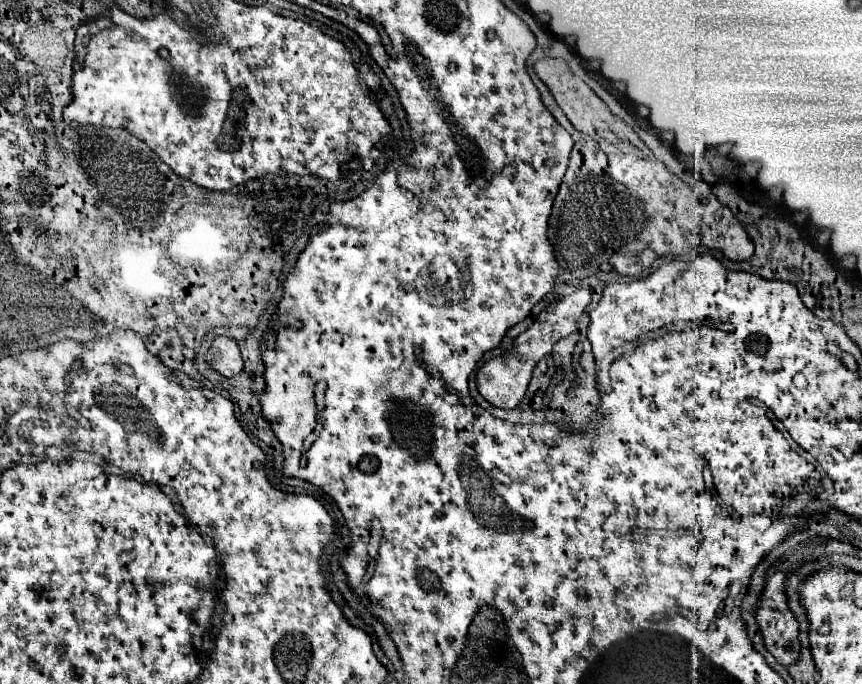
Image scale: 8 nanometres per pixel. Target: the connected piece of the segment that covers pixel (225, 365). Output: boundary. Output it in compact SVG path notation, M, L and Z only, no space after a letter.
M218 337L208 351L208 363L224 377L234 377L236 373L240 373L242 355L240 355L236 341L232 341L228 337Z

